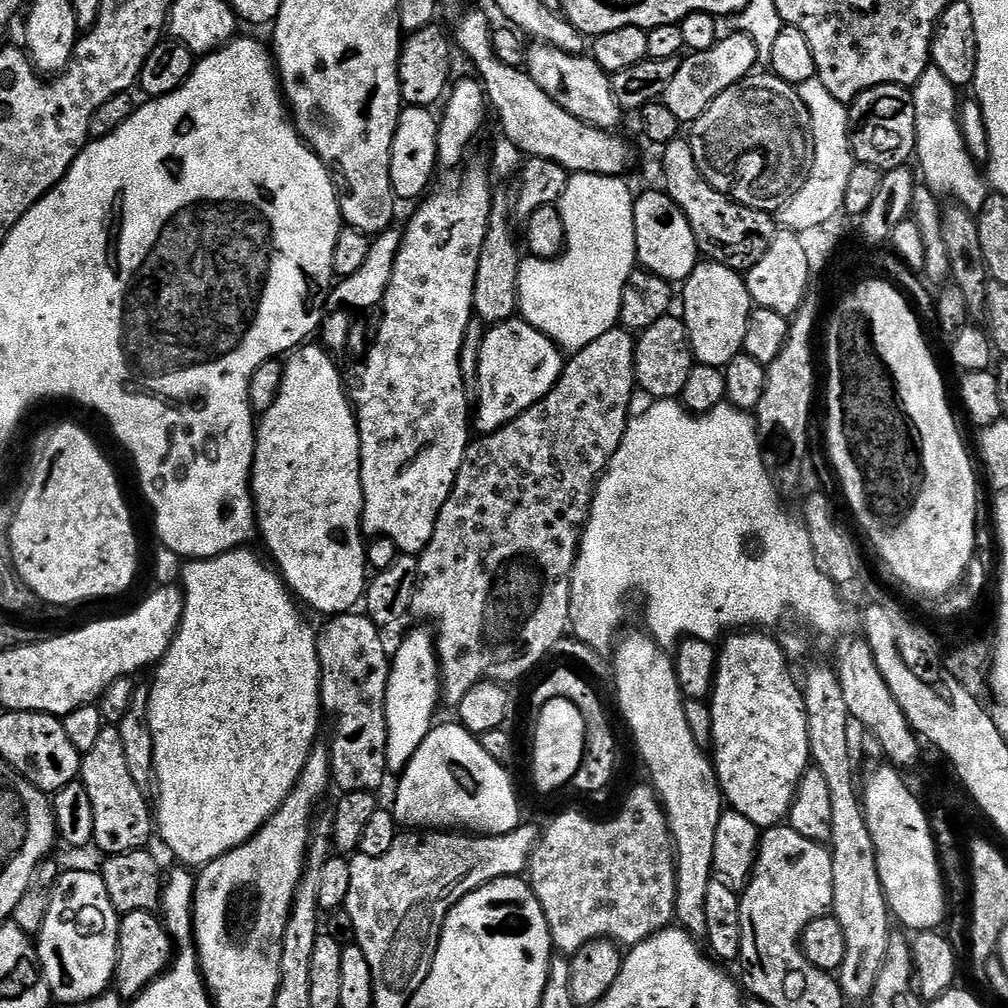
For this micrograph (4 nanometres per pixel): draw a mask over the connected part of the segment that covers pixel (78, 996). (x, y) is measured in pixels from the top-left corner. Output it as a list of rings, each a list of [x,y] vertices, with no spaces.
[[[65,871],[57,880],[52,890],[50,914],[46,914],[46,922],[38,934],[38,951],[40,967],[44,969],[44,977],[52,991],[53,1001],[64,1004],[83,1006],[86,1001],[96,996],[103,996],[109,991],[116,975],[116,959],[120,943],[120,916],[110,902],[110,894],[106,894],[103,875],[96,872]]]

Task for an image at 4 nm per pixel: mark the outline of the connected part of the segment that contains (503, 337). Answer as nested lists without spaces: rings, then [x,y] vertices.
[[[513,318],[504,324],[493,324],[487,329],[484,341],[480,344],[480,353],[476,356],[476,392],[480,395],[480,405],[474,408],[474,428],[477,433],[491,434],[502,425],[518,419],[526,410],[530,410],[539,400],[544,400],[550,390],[560,380],[566,363],[560,357],[553,340],[547,333],[530,326],[523,318]]]

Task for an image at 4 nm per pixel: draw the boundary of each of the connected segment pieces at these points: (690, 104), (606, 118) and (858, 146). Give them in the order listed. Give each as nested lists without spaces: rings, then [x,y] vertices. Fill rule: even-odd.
[[[733,31],[733,36],[717,39],[716,45],[705,52],[692,52],[689,60],[680,60],[680,68],[674,74],[674,82],[670,82],[668,89],[664,91],[662,103],[665,104],[682,122],[691,122],[701,116],[722,94],[722,90],[730,90],[740,80],[746,77],[757,67],[756,47],[754,42],[743,32]]]
[[[536,42],[527,49],[526,71],[554,102],[558,102],[558,106],[562,106],[562,110],[574,114],[574,118],[605,130],[616,130],[619,126],[622,109],[612,93],[609,73],[602,71],[587,55],[563,52]]]
[[[883,84],[877,88],[867,88],[848,110],[848,131],[852,142],[852,154],[856,163],[869,164],[881,170],[903,168],[912,160],[916,151],[915,108],[913,93],[902,84]]]

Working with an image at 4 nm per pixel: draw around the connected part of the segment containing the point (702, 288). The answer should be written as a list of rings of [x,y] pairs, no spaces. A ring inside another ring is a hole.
[[[697,263],[690,278],[683,281],[684,312],[682,319],[688,331],[688,343],[696,364],[723,369],[735,356],[741,355],[746,338],[746,322],[754,307],[745,277],[725,264]]]

